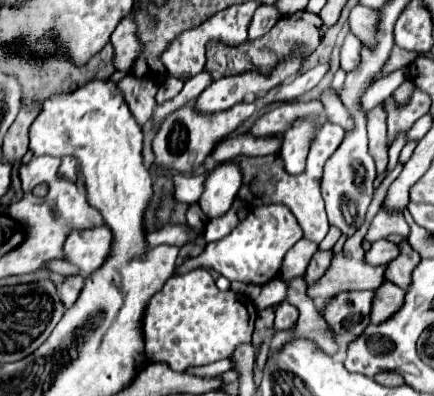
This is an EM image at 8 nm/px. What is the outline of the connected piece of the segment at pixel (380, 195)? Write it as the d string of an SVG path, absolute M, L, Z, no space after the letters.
M398 163L394 170L374 191L373 199L368 207L364 224L362 224L362 226L356 230L352 238L348 238L348 240L346 240L346 244L344 244L342 252L340 252L340 254L336 254L336 256L332 258L332 264L330 264L330 268L326 270L326 274L324 274L324 276L322 276L322 278L320 278L316 284L312 284L312 288L308 288L308 296L310 296L312 300L316 300L316 298L322 298L322 300L326 300L328 296L336 296L336 294L340 294L340 292L344 292L344 290L376 290L376 288L380 288L380 284L384 282L386 264L382 264L382 266L372 266L372 264L368 264L368 262L364 260L362 240L368 231L372 218L374 218L380 209L389 185L398 177L402 171L402 168L403 165Z

